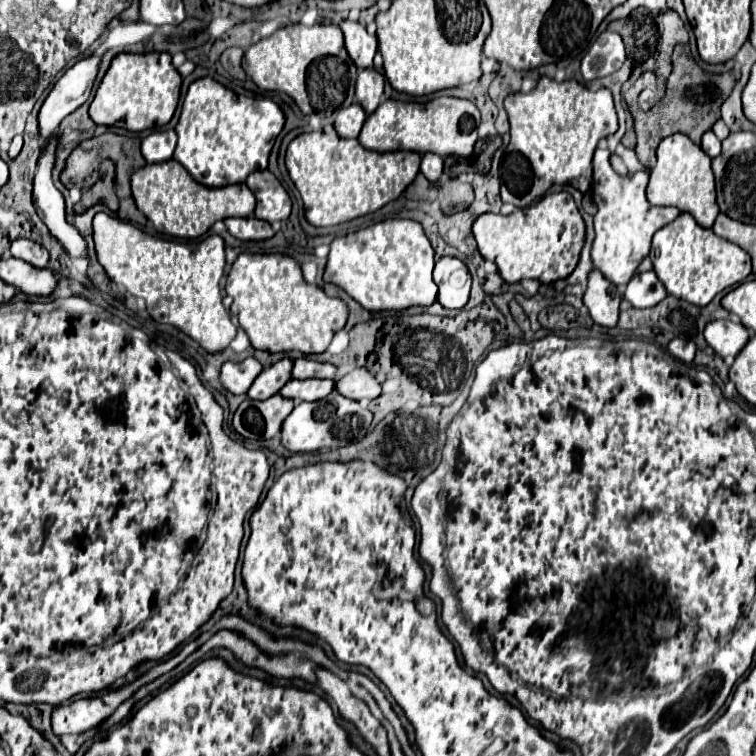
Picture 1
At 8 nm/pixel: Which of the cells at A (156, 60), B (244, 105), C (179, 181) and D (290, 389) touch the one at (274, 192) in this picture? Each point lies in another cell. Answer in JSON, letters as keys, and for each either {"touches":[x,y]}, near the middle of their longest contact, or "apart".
{"A":"apart","B":{"touches":[255,170]},"C":{"touches":[253,196]},"D":"apart"}

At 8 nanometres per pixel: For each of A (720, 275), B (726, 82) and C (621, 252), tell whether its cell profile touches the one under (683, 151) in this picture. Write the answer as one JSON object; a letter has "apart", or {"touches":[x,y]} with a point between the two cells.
{"A":{"touches":[696,220]},"B":{"touches":[668,136]},"C":{"touches":[655,204]}}

